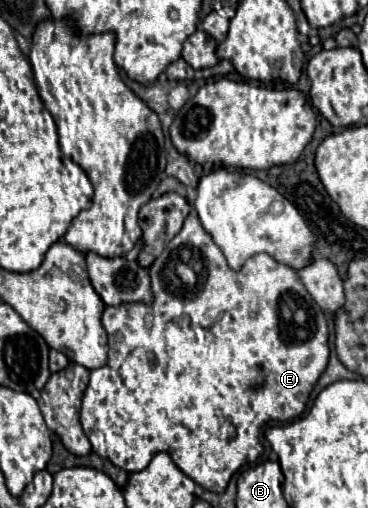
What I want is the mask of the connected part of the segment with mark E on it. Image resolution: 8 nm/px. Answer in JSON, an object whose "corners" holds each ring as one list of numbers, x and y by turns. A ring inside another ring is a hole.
{"corners":[[194,212,186,218,180,234,176,234,172,238,172,242,166,244,162,254,152,262,150,282,152,282,152,294,154,294,152,304,132,302,132,304,104,308,102,326,108,336,110,352,108,352,108,362,104,366,90,370,90,382,88,382,88,388,84,390,82,410,80,410,82,428,92,444,93,452,102,458,112,460,114,466,118,466,130,474,144,470,156,452,168,452,172,456,172,460,176,462,176,466,188,478,192,478,196,484,200,484,202,488,206,488,210,492,224,492,232,474,236,470,240,470,244,464,256,462,256,458,262,454,262,444,258,438,260,428,270,420,282,420,282,422,294,420,304,412,308,396,328,364,328,352,330,352,328,350,328,322,324,318,322,308,318,308,318,304,314,304,314,298,302,286,298,274,290,266,278,264,272,256,256,254,250,260,246,260,246,264,238,272,232,270,226,264,226,258,220,252,220,248,214,244,212,236,202,228,202,224],[148,312,152,312,152,316,154,316,152,328,146,328,146,324,144,324,144,316]]}

